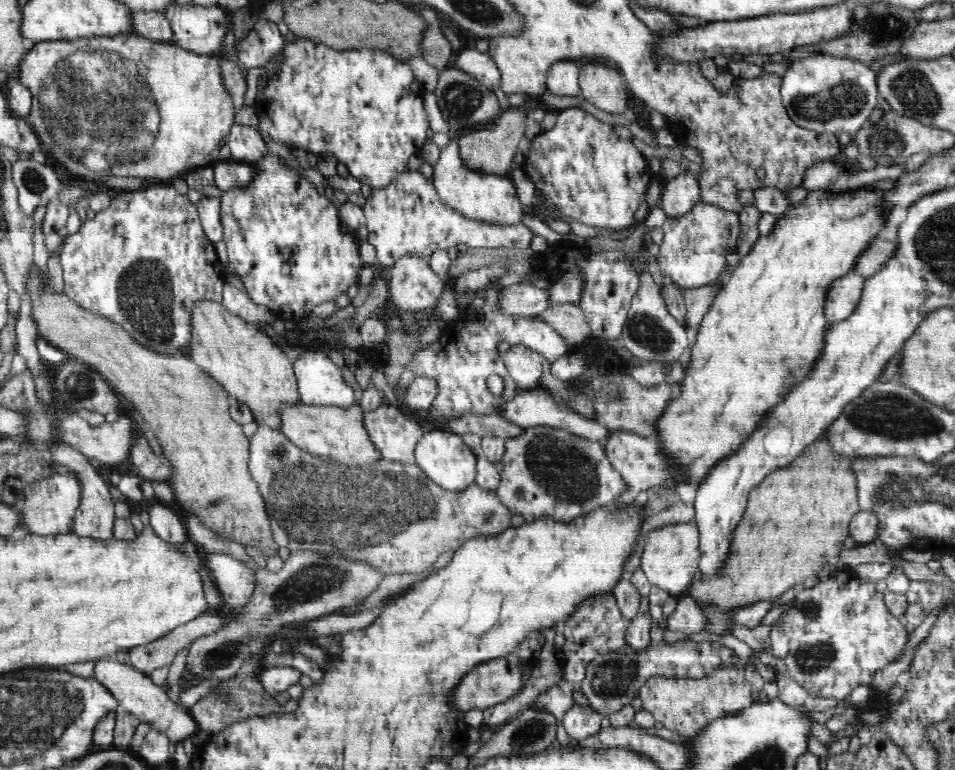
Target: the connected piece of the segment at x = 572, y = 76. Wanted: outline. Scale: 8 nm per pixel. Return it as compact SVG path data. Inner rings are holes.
M555 62L547 72L547 90L558 96L576 97L579 89L580 67L573 62Z

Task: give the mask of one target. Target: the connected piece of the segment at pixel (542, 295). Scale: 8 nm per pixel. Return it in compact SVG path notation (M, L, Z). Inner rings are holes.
M518 283L506 288L503 306L507 310L515 311L518 315L535 315L550 308L551 304L549 304L549 296L545 290L533 285Z

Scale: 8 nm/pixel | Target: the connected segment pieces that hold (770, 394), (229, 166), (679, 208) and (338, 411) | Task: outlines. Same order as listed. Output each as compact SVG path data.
M864 185L859 189L841 193L832 193L828 190L808 191L806 200L800 202L800 204L793 204L783 215L777 216L772 232L768 236L760 236L756 240L755 246L750 249L750 252L740 259L732 274L716 293L708 312L701 320L700 326L693 333L693 341L689 346L690 360L685 365L684 378L680 380L674 400L666 406L664 416L658 420L658 436L654 438L662 443L668 457L678 465L680 473L686 477L686 483L695 483L696 486L700 486L700 482L708 474L709 468L718 459L735 451L741 440L753 430L765 412L770 407L773 407L793 384L798 384L806 378L806 374L812 367L813 360L817 358L821 350L821 336L824 335L824 330L830 324L828 319L824 317L824 309L822 308L825 288L833 279L840 278L841 275L851 272L849 268L853 266L853 260L857 258L862 249L866 250L872 245L872 242L878 238L878 234L886 228L886 222L882 191L874 189L871 185Z
M217 160L211 166L214 170L214 184L222 191L248 186L256 176L255 166L245 162Z
M686 171L667 181L659 203L668 217L685 215L700 200L696 174Z
M307 404L288 405L282 408L283 435L294 446L314 455L328 457L349 467L372 466L383 460L382 454L374 447L363 423L363 410L360 404L347 409L337 406L312 406Z

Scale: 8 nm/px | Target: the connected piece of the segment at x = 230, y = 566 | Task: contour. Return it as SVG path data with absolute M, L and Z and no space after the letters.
M208 552L203 553L203 563L212 570L226 608L240 609L248 604L256 583L252 569L244 561L227 554Z

